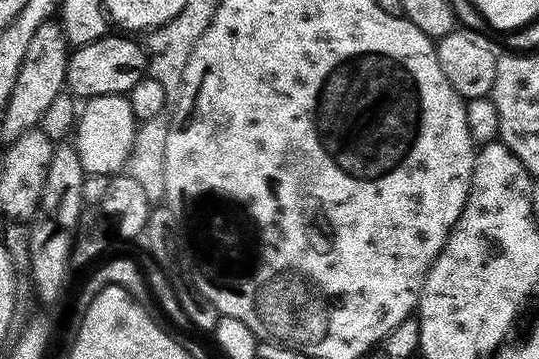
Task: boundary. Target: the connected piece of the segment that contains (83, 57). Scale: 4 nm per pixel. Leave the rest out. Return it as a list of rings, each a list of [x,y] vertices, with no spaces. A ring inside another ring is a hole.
[[[109,35],[71,50],[66,85],[77,98],[101,97],[111,93],[127,95],[134,87],[134,83],[138,83],[146,76],[150,57],[145,46],[141,42],[139,45],[138,42],[131,41],[128,38],[131,36],[120,36],[124,37]]]

